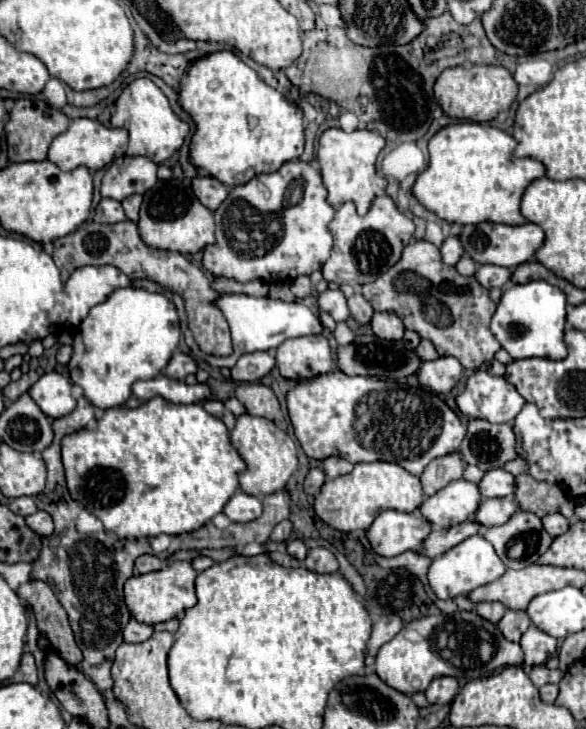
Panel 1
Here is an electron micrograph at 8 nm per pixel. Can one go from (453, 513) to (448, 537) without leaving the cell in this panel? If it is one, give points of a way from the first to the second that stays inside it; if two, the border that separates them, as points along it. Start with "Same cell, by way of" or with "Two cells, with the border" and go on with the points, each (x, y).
Two cells, with the border (434, 527), (438, 529), (452, 528), (457, 524), (461, 524), (461, 522), (466, 522), (467, 520), (475, 518)

